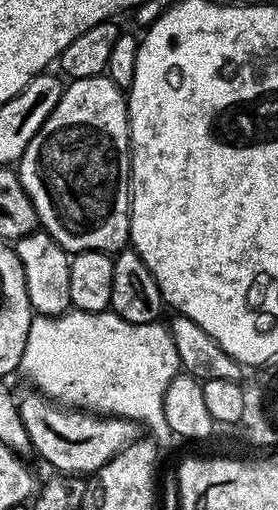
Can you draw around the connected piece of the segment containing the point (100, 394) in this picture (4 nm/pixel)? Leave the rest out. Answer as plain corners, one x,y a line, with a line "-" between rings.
70,310
61,316
34,315
27,332
27,344
20,359
20,373
42,395
55,400
64,407
76,407
95,414
117,416
121,419
142,422
149,426
150,437
158,449
165,450
175,443
167,416
163,414
163,394
171,378
180,371
178,351
166,325
131,323
119,318
111,310
103,312
78,312

